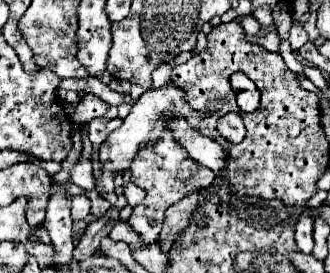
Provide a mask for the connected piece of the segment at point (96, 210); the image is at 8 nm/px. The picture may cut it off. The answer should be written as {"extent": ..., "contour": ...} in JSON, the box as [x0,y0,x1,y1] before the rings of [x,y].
{"extent":[87,190,111,216],"contour":[[[91,190],[91,192],[87,192],[87,196],[89,196],[89,200],[91,200],[91,214],[93,216],[103,216],[109,208],[111,208],[111,204],[105,200],[105,198],[101,198],[95,190]]]}

